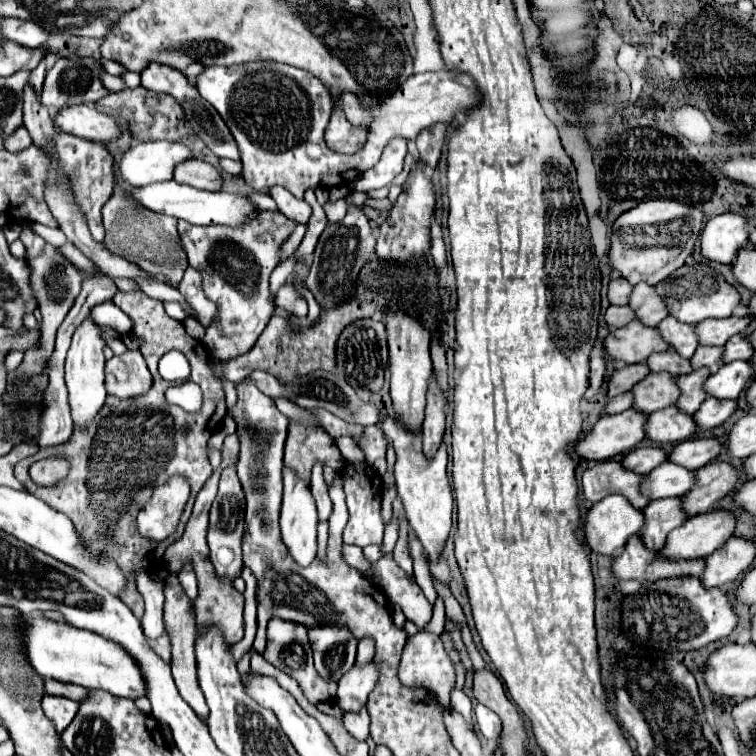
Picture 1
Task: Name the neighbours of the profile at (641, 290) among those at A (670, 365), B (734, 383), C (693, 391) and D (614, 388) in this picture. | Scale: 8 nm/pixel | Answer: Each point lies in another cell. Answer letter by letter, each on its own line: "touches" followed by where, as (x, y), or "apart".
A: apart
B: apart
C: apart
D: apart

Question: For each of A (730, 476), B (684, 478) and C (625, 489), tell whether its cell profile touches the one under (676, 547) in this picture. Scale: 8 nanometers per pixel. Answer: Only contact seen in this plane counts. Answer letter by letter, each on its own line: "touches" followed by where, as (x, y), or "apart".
A: touches (702, 513)
B: apart
C: apart

